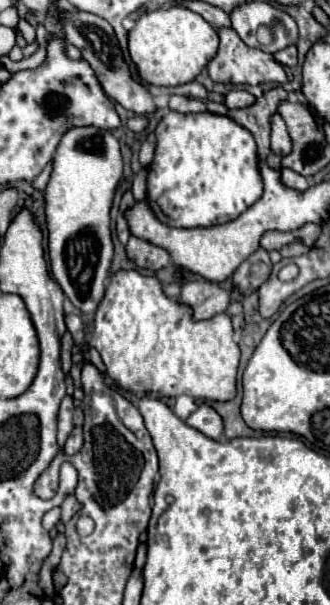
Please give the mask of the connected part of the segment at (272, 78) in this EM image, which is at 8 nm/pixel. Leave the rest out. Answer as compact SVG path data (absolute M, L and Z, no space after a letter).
M219 27L217 35L219 35L219 49L217 49L217 55L207 65L209 77L213 81L231 83L231 85L237 85L237 83L249 83L249 85L275 83L275 85L283 85L283 83L287 83L285 67L281 63L277 63L273 59L273 55L269 55L261 49L247 47L231 27Z

